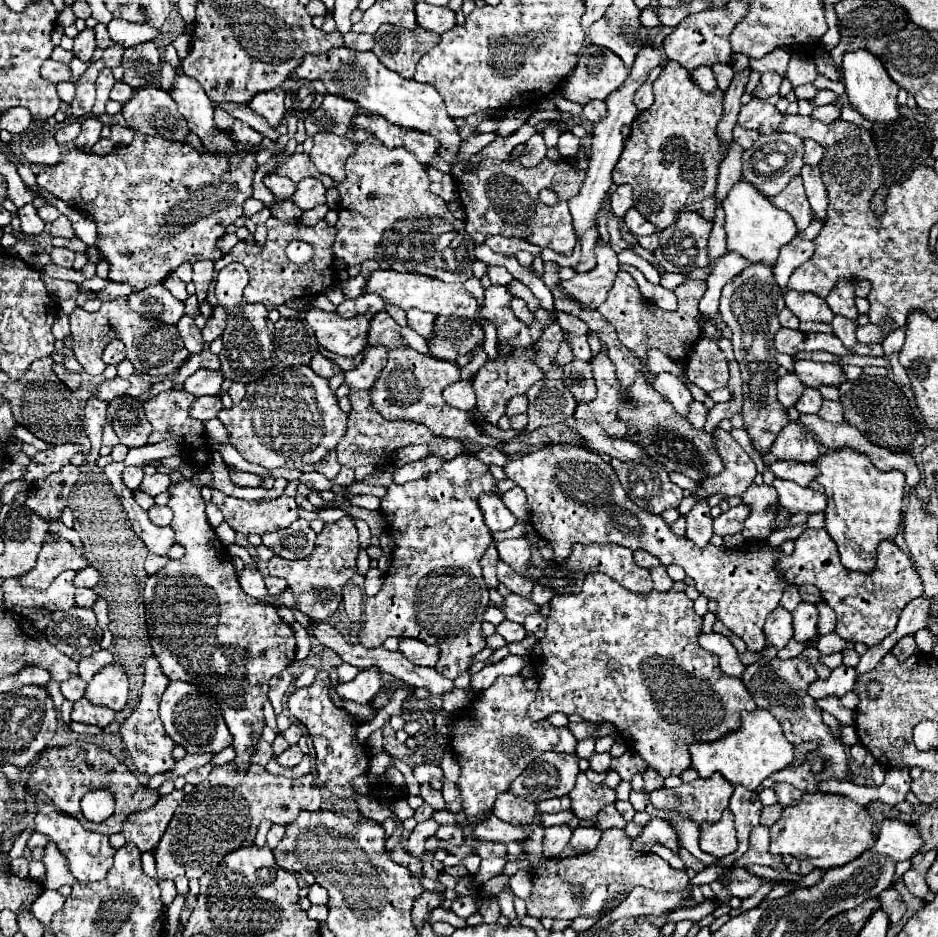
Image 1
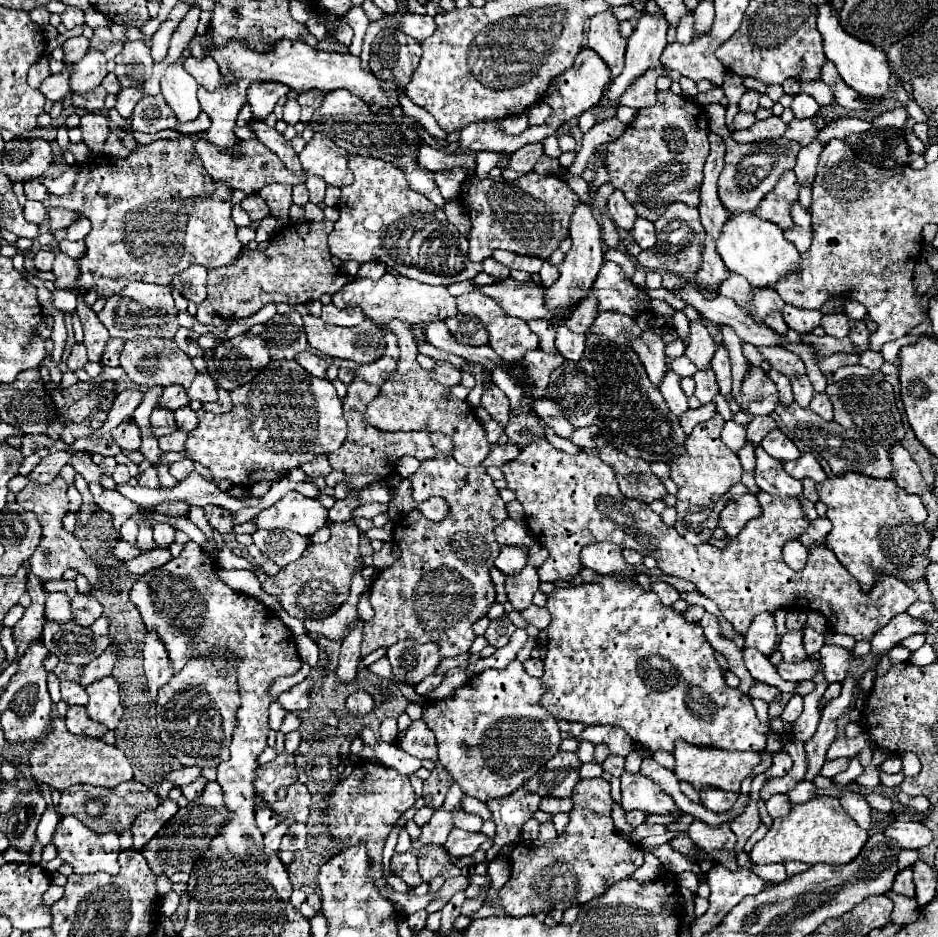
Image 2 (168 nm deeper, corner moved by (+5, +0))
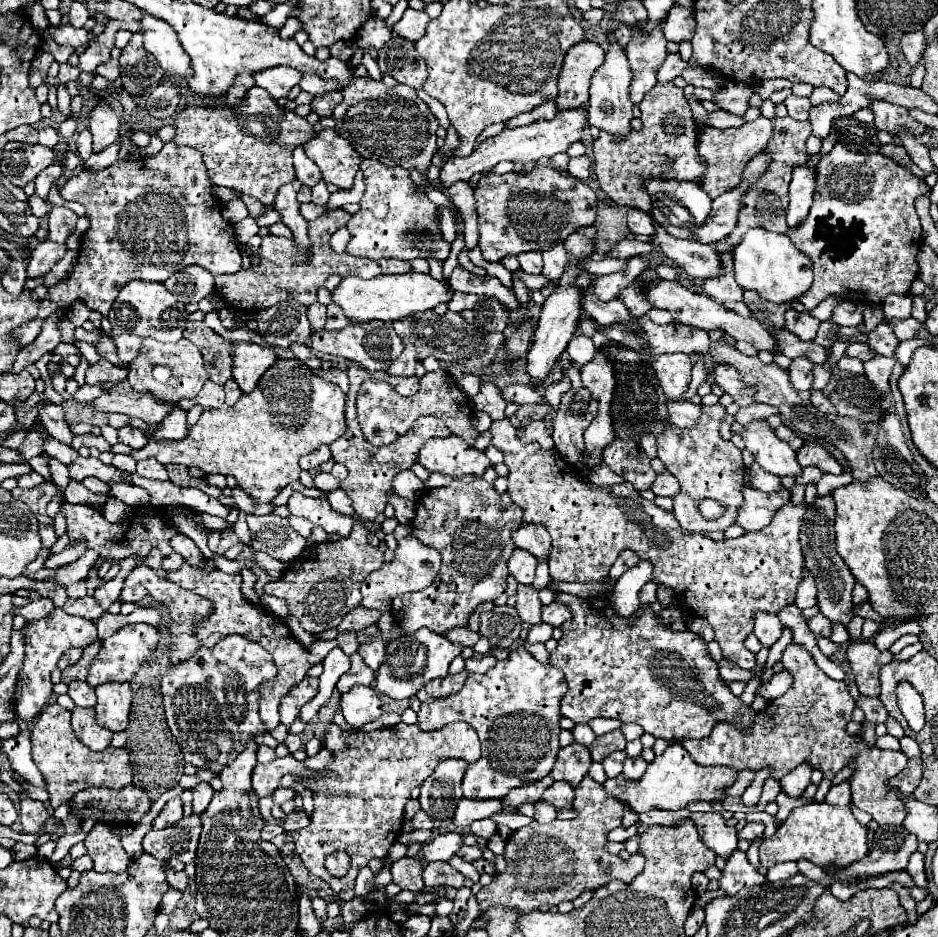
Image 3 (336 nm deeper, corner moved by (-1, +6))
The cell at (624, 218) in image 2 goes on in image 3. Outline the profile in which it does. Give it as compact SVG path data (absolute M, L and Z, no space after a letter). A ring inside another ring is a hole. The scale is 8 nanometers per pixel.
M635 208L627 212L627 226L633 234L641 234L641 236L653 236L655 234L653 218L647 212L641 212Z

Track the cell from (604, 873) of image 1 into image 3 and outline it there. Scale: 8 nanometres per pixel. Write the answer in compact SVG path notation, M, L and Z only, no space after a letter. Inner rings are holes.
M585 776L575 788L573 810L577 812L573 820L553 820L551 824L531 822L511 834L503 854L507 862L505 872L497 874L495 880L489 886L483 886L475 896L479 912L489 910L491 906L503 906L529 914L543 904L557 906L565 900L575 900L581 892L597 890L615 878L629 884L629 880L643 870L645 860L641 854L623 860L605 850L607 834L615 826L621 826L623 804L605 796L601 784Z

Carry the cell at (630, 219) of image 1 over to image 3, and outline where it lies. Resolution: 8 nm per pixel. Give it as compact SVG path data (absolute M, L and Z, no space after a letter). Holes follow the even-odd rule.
M655 224L657 248L693 280L709 280L723 276L723 264L713 246L697 244L695 240L677 240L669 236L659 224Z

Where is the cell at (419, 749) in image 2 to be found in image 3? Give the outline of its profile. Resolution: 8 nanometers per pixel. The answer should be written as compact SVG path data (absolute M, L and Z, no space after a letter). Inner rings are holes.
M399 722L393 728L351 732L331 724L325 732L321 748L333 754L333 762L325 770L313 772L311 778L287 774L281 784L301 782L313 792L313 812L309 814L309 826L289 832L295 852L301 856L303 866L325 880L343 902L351 900L357 872L367 866L371 858L385 860L389 848L397 842L403 828L403 808L409 800L409 792L421 786L431 776L441 758L463 758L465 762L477 762L481 756L477 732L465 722L453 722L435 732L421 732L417 724L409 726ZM343 848L351 856L351 868L345 878L335 878L325 870L325 856Z

